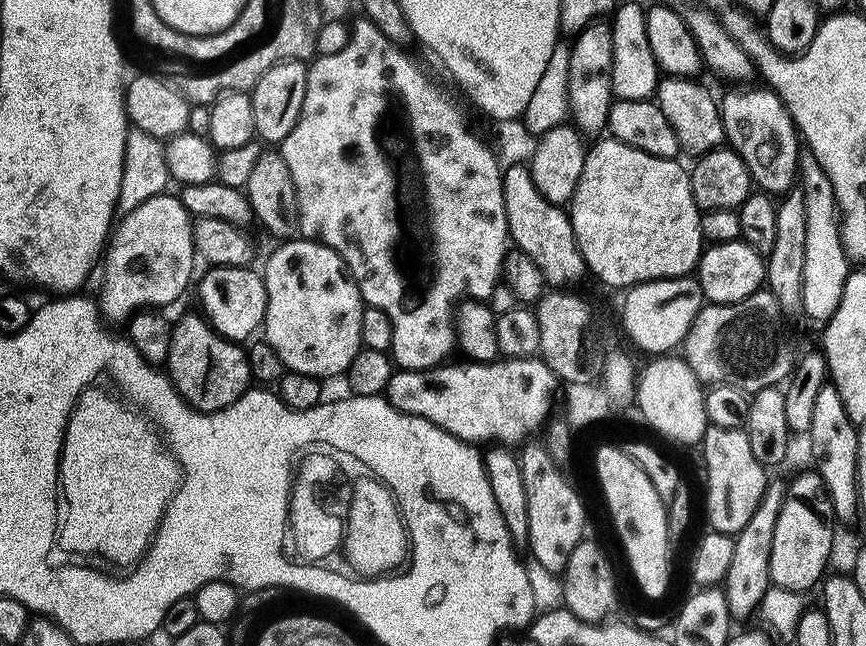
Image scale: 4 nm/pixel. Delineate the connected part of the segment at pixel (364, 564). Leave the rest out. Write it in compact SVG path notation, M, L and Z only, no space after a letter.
M361 480L364 481L353 490L348 506L348 533L344 550L348 568L360 578L380 578L376 576L384 576L387 572L399 573L410 556L408 528L404 525L400 507L396 505L392 491L379 480Z

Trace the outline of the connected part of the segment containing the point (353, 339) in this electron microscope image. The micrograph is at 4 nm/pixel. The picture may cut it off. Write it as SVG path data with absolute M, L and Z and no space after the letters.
M293 238L279 245L280 249L262 268L262 275L268 291L268 317L262 329L266 342L278 350L278 358L287 366L288 371L307 376L342 377L349 371L351 364L365 347L363 338L363 318L366 305L360 296L360 287L352 279L344 259L325 244L314 240Z

